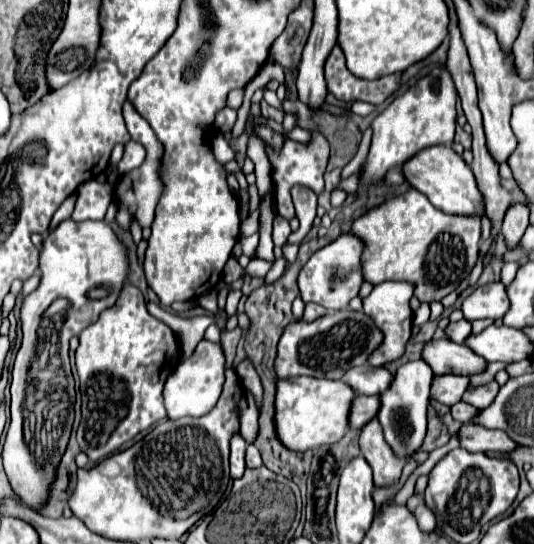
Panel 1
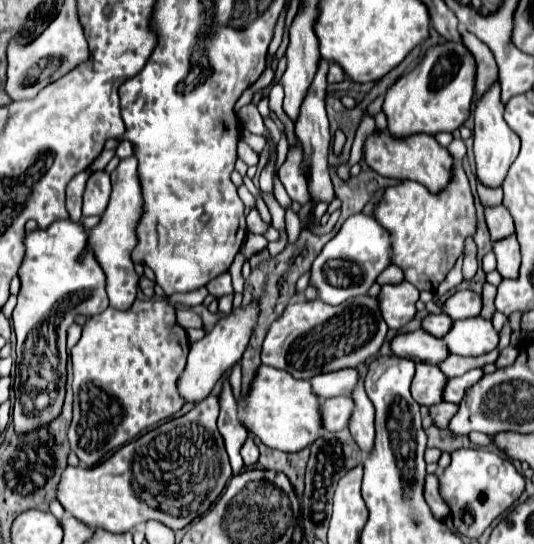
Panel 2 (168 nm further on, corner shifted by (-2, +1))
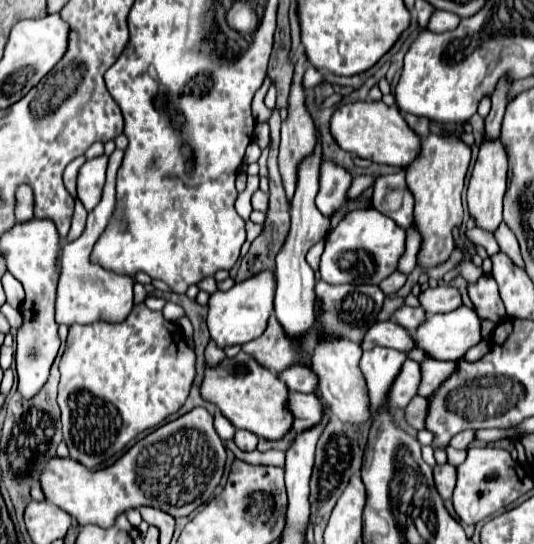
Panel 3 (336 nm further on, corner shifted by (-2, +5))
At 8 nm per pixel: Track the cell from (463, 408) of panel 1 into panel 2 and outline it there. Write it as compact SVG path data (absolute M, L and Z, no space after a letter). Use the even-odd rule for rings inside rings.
M438 403L438 405L430 405L430 419L438 429L446 429L448 421L452 419L452 415L456 413L458 405L454 403Z

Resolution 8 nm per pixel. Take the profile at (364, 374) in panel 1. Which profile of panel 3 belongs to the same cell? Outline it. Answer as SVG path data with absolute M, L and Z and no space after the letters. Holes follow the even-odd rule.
M294 365L292 369L284 369L280 373L282 381L286 381L290 391L298 391L298 393L316 393L320 387L320 379L318 375L302 365Z

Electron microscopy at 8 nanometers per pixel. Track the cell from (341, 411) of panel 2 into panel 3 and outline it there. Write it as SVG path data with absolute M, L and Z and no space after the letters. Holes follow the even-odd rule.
M290 393L290 411L294 413L294 431L298 433L318 425L326 409L328 409L326 401L318 395Z

